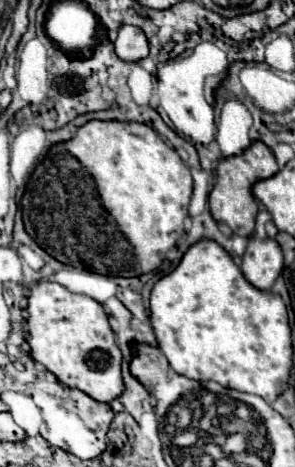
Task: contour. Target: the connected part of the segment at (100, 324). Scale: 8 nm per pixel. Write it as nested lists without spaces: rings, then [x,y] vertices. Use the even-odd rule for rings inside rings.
[[[40,281],[28,297],[28,343],[34,361],[52,371],[60,383],[76,387],[96,401],[110,403],[124,391],[122,381],[122,351],[116,345],[116,335],[108,323],[104,307],[88,295],[76,295],[66,287]]]

